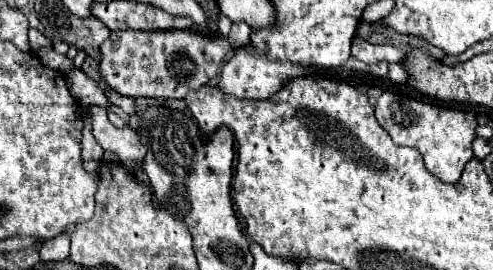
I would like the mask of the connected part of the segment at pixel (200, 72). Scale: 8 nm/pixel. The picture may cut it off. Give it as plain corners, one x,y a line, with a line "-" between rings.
232,23
232,31
228,37
206,37
194,31
114,31
102,45
102,79
126,97
162,97
162,99
182,99
188,91
200,89
208,83
220,68
226,53
234,47
250,43
252,27
248,23

